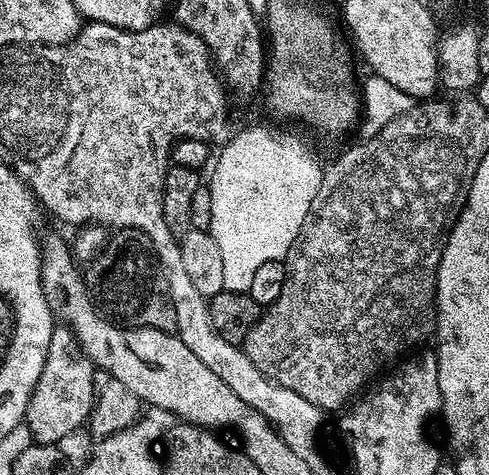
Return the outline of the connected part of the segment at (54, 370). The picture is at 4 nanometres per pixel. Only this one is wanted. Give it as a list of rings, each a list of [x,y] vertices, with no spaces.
[[[63,324],[53,325],[50,348],[46,348],[46,364],[42,364],[42,376],[38,376],[38,384],[34,384],[30,404],[24,413],[26,430],[28,426],[33,443],[55,446],[87,423],[96,402],[95,370],[72,330]]]

